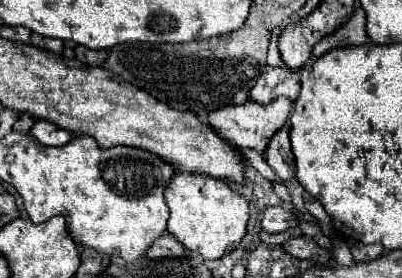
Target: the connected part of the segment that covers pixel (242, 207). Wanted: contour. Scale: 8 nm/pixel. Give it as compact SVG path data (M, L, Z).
M177 173L167 189L167 205L171 211L167 231L175 235L191 253L199 253L207 261L221 259L233 251L247 233L249 203L223 179L215 179L211 175Z

